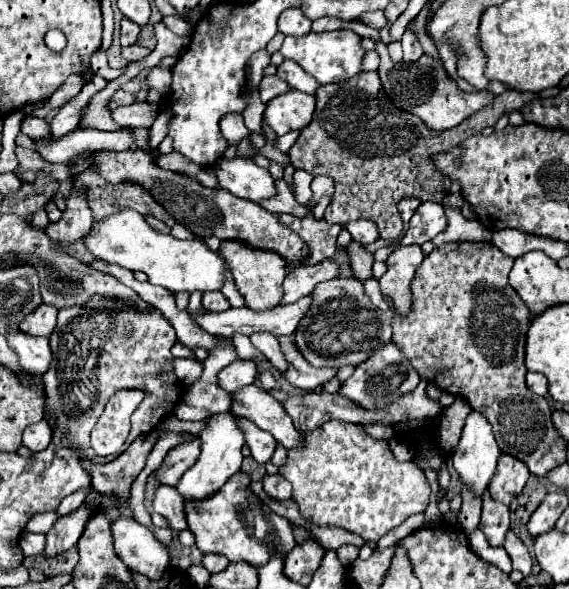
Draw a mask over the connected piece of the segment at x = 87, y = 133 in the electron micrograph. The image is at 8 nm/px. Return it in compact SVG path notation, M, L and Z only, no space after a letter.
M76 129L58 141L48 141L40 147L34 141L18 133L16 143L26 149L36 149L48 163L70 163L70 159L82 151L126 151L134 149L134 135L130 131L98 131L98 129Z

